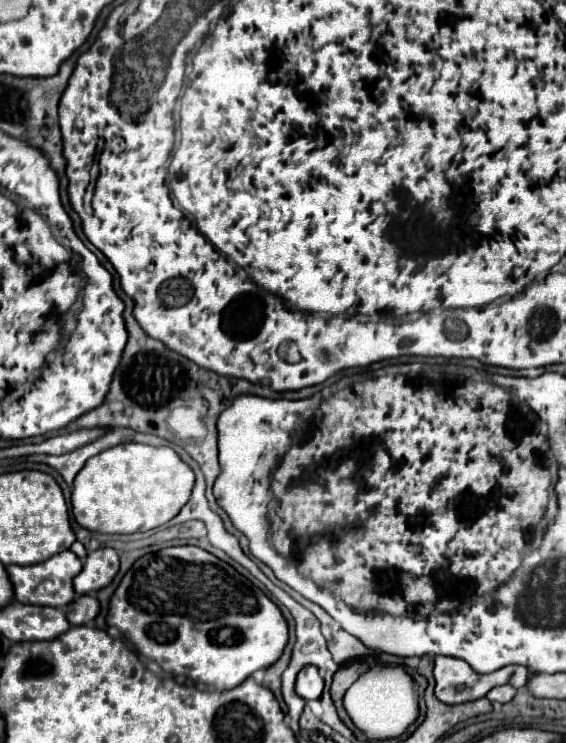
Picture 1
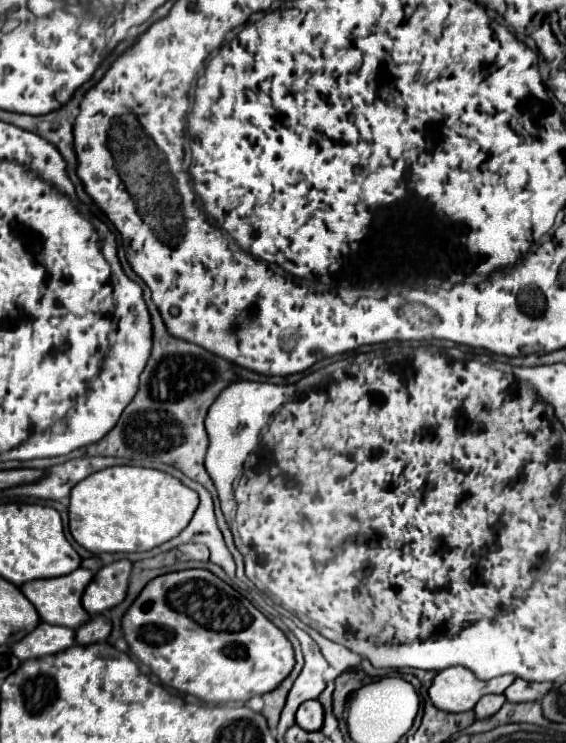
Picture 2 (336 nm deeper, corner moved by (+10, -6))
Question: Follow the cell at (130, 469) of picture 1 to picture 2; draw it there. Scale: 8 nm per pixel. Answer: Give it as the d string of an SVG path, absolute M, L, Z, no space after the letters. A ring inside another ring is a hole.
M116 465L76 483L70 495L70 533L92 553L150 551L176 537L192 519L198 495L180 479L146 467Z

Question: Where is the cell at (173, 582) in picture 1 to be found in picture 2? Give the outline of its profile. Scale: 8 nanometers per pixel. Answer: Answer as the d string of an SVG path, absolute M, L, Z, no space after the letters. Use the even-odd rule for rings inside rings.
M208 569L172 571L152 579L124 613L122 633L140 673L192 705L244 705L262 714L262 695L294 667L288 637Z

